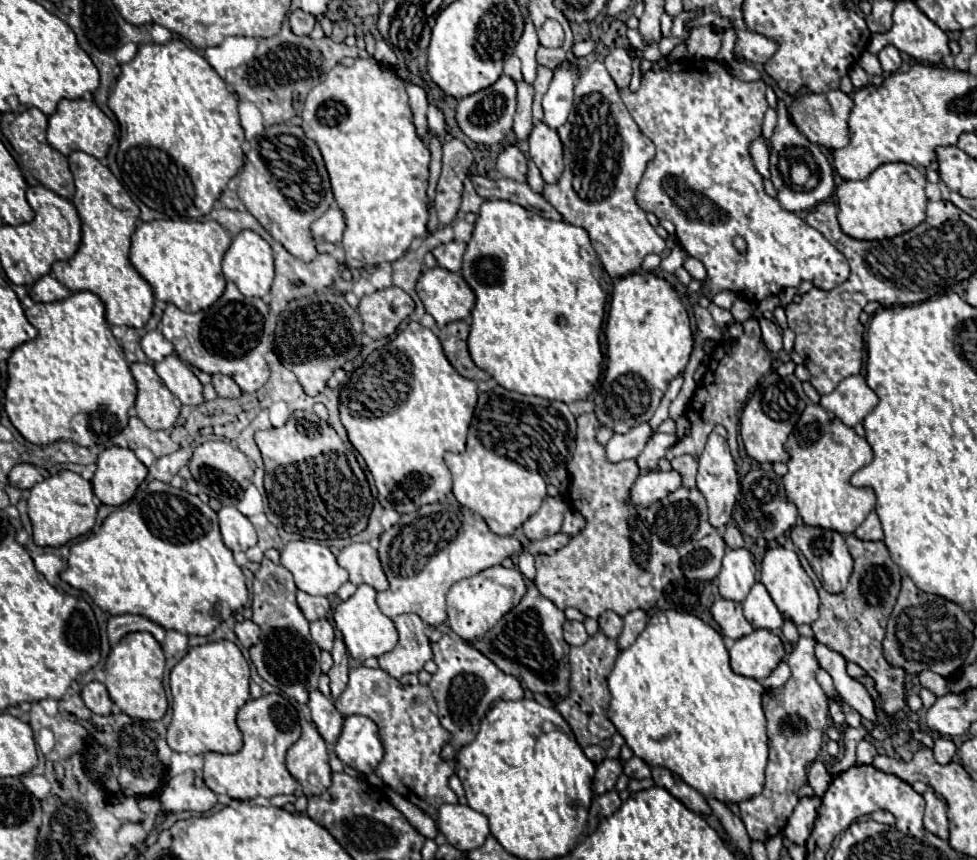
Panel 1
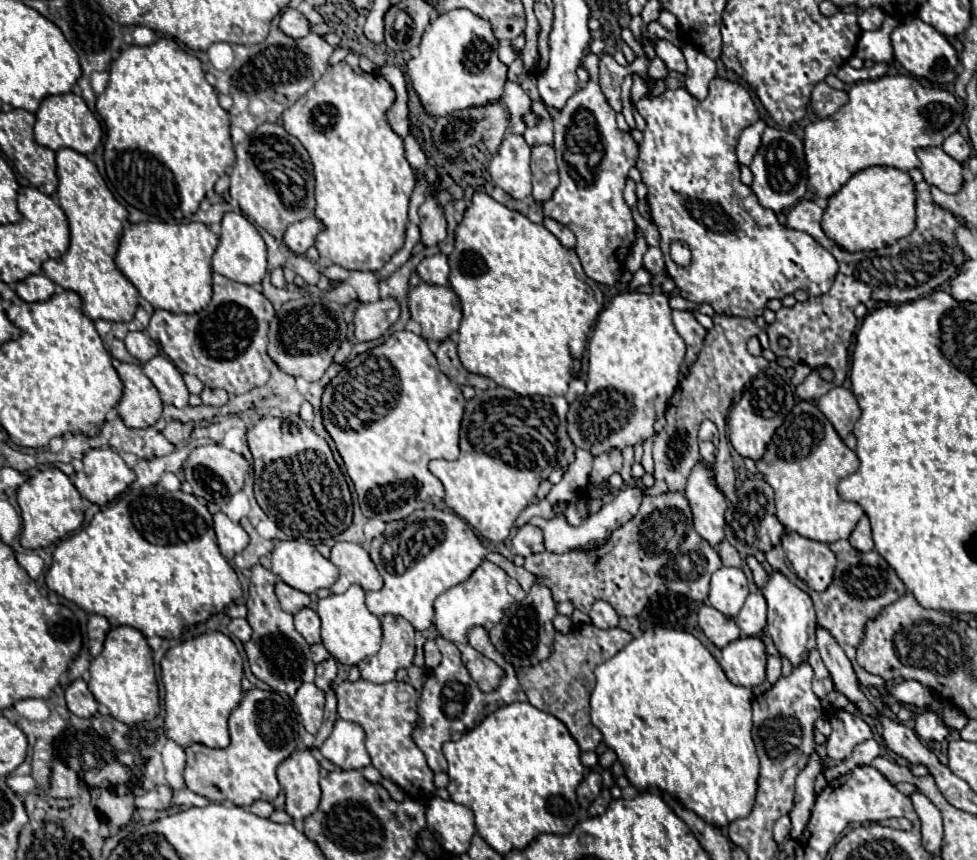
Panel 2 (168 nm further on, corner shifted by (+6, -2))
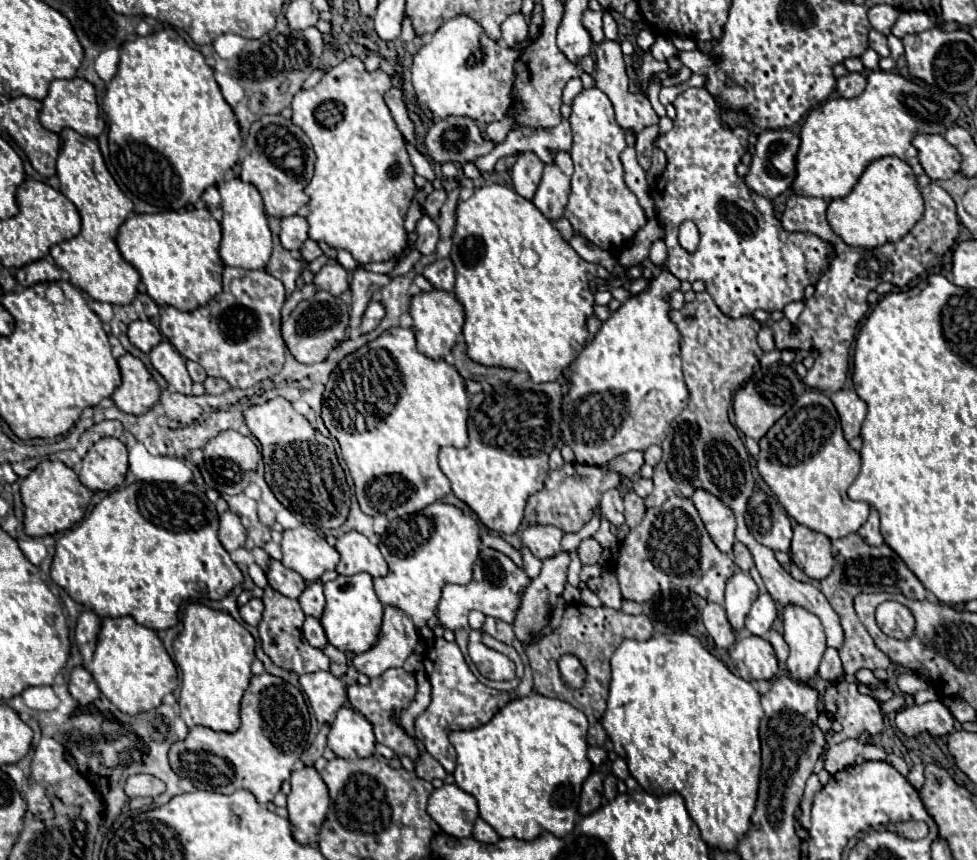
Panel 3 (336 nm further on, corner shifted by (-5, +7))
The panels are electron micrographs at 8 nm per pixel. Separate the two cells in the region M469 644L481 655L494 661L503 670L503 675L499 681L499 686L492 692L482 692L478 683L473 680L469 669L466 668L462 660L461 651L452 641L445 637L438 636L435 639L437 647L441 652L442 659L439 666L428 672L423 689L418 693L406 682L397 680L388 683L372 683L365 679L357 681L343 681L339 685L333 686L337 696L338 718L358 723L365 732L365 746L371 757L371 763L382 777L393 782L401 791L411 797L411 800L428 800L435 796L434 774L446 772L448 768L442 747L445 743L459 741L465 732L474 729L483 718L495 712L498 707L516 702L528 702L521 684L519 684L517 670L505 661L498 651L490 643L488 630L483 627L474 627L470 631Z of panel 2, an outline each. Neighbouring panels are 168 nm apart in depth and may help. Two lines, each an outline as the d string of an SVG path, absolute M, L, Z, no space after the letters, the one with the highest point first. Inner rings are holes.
M474 627L468 637L469 644L476 651L494 661L504 672L496 689L493 689L492 692L482 692L478 683L471 677L469 669L466 668L459 648L445 637L438 636L435 639L443 656L439 666L428 672L427 681L421 689L418 702L419 724L413 732L413 741L425 755L427 765L434 771L434 774L447 771L448 763L442 750L445 743L459 741L465 732L474 729L487 714L495 712L498 707L516 702L528 702L525 692L519 684L517 670L493 648L488 630L483 627Z
M365 679L357 681L343 681L333 686L337 696L338 718L358 723L365 732L365 746L371 757L371 763L382 777L393 782L401 791L411 797L411 800L428 800L435 796L434 771L427 765L427 760L421 749L413 741L413 732L418 727L418 702L420 693L406 682L397 680L388 683L372 683Z

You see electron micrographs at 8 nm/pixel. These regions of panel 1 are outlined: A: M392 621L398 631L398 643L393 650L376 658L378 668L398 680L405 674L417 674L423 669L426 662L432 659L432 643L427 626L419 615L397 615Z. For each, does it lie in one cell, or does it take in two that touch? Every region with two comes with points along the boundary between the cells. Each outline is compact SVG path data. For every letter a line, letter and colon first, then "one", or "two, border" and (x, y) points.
A: one

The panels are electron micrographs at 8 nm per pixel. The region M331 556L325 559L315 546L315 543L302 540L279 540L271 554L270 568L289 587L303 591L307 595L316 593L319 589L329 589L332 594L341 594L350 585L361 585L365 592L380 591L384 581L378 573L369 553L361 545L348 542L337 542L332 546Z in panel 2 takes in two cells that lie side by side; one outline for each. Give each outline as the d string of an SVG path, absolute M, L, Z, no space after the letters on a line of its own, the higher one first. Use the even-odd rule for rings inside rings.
M279 540L271 554L272 566L270 568L289 587L303 591L307 595L316 593L319 589L329 589L337 582L339 577L338 567L329 559L325 559L315 546L315 543L302 540Z
M337 542L332 546L328 558L338 567L339 577L331 587L332 594L341 594L350 585L361 585L365 592L380 591L384 581L378 573L369 553L361 545Z

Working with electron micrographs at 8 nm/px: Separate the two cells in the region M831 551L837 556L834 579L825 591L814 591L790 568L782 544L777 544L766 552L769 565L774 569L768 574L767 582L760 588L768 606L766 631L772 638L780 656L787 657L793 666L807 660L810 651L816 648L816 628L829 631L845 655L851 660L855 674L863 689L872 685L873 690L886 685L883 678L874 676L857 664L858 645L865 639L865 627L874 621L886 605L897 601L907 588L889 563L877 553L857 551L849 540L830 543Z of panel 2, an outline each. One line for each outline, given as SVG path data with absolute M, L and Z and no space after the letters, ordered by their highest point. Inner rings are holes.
M838 540L830 543L831 551L837 556L837 565L834 573L834 579L825 591L814 591L793 572L790 568L782 544L777 544L766 552L769 565L776 571L781 571L783 575L792 581L800 589L804 589L807 595L813 600L816 611L816 626L829 631L837 644L843 649L845 655L851 660L855 674L858 674L858 680L863 689L867 690L867 685L872 685L873 690L877 687L886 685L883 678L874 676L857 664L856 652L858 645L865 639L865 627L869 621L874 621L886 605L891 605L897 601L901 595L906 593L907 588L903 581L899 579L897 573L891 568L889 563L877 553L876 550L869 552L857 551L849 540Z
M781 571L768 574L767 582L760 588L768 606L766 631L772 638L780 656L787 657L793 666L807 660L810 651L816 648L816 611L813 600Z

